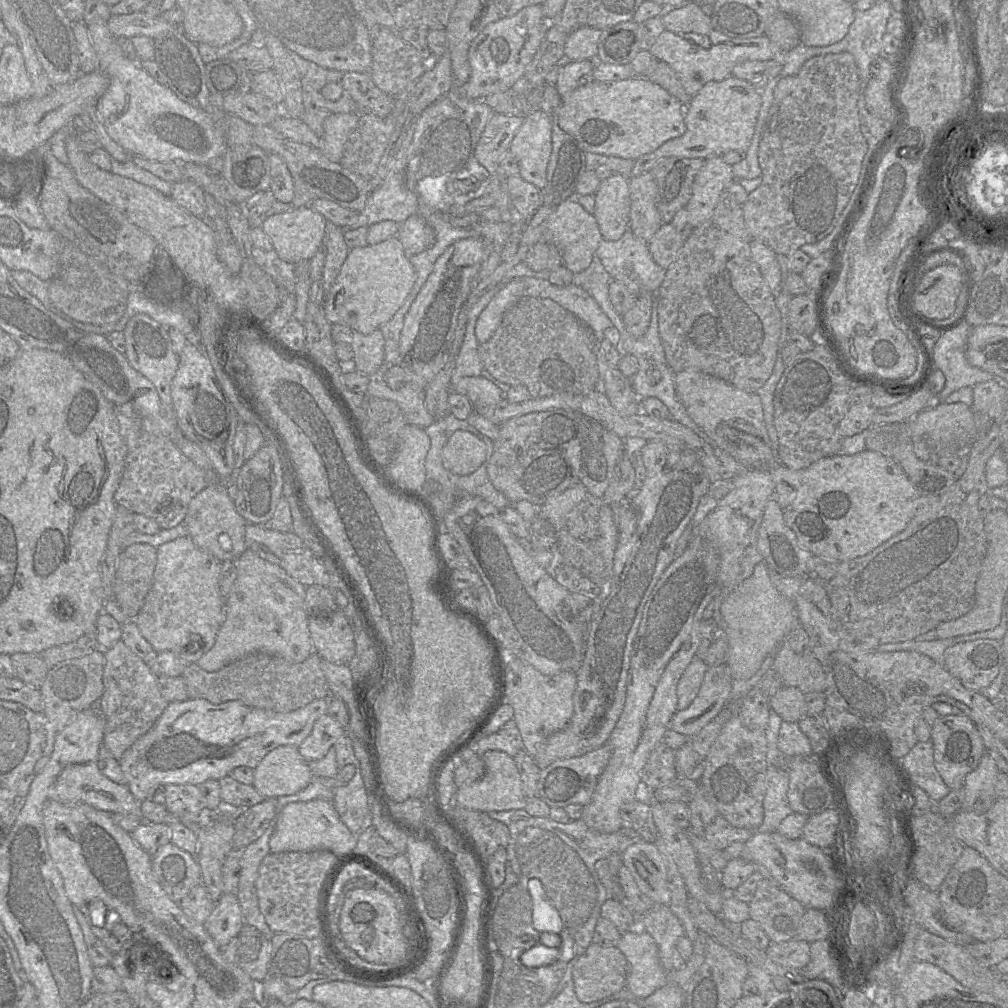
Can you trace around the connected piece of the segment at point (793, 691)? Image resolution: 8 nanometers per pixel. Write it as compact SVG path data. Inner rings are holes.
M783 686L769 699L769 706L785 722L799 722L807 715L804 693L792 686Z

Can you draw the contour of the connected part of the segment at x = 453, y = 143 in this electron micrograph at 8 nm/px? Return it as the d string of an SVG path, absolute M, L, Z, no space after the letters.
M455 84L447 94L425 108L407 127L407 130L411 131L411 153L406 167L406 186L417 193L420 199L418 212L433 228L435 243L410 257L416 273L413 288L393 317L380 327L387 365L401 365L399 343L404 318L432 272L436 260L456 241L481 236L475 229L453 226L447 215L470 213L465 211L464 205L487 194L490 174L476 159L475 150L486 124L494 114L486 103L466 97L463 88Z

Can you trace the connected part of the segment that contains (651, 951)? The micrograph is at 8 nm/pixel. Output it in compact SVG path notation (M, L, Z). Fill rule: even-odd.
M646 931L622 933L616 947L624 954L628 963L626 989L638 998L646 998L669 982L673 982L678 986L685 985L704 960L705 937L707 936L701 935L693 943L693 952L681 969L667 972L660 962L658 945L649 933Z

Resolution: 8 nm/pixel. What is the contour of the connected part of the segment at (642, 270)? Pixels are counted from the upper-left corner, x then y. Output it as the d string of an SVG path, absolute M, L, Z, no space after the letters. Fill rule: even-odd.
M630 229L617 240L602 239L595 251L604 268L612 279L625 283L629 289L637 294L648 292L653 296L664 281L666 270L653 259L649 243L636 237Z

